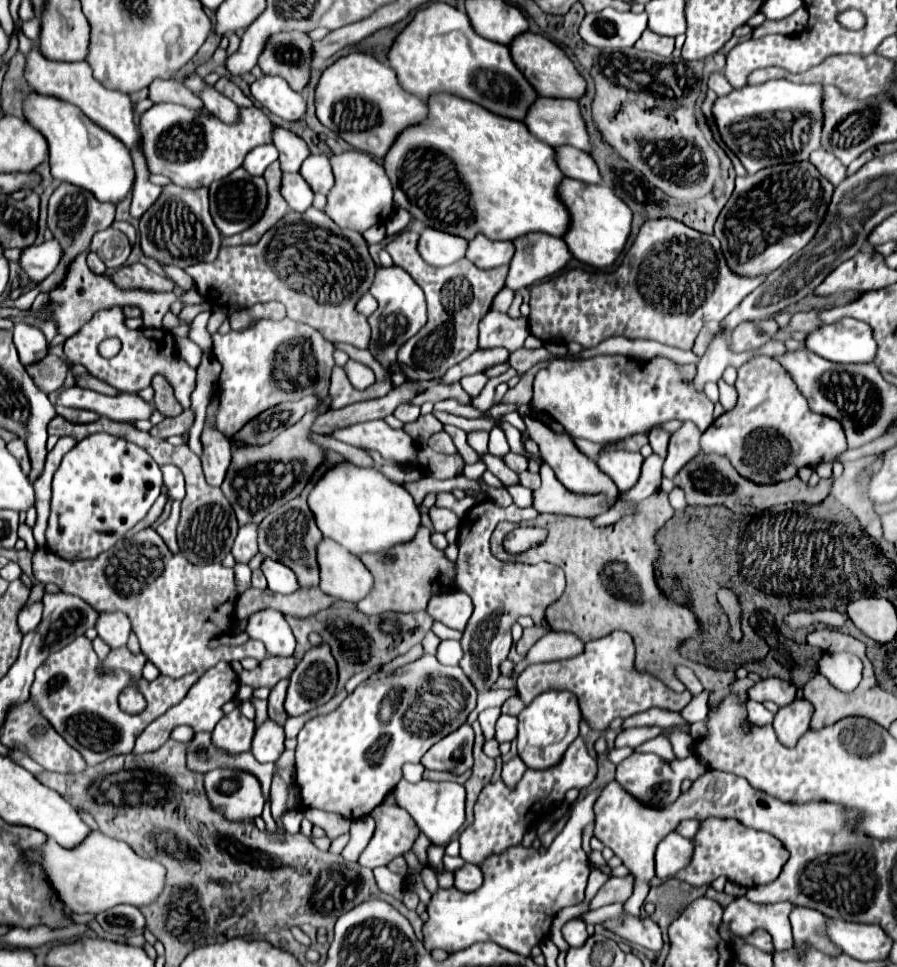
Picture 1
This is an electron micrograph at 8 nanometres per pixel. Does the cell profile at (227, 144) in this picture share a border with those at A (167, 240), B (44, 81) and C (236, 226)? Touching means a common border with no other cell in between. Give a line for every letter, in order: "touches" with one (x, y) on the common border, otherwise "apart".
A: touches (188, 187)
B: touches (141, 137)
C: touches (225, 176)

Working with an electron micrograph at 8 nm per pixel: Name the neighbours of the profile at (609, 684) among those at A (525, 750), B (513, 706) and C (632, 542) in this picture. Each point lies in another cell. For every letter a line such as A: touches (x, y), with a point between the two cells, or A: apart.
A: touches (559, 690)
B: touches (521, 699)
C: touches (634, 657)

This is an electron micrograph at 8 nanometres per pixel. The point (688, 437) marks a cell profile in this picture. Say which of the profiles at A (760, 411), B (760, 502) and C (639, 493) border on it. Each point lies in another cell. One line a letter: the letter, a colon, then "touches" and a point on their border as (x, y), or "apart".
A: touches (699, 441)
B: touches (685, 465)
C: touches (662, 465)

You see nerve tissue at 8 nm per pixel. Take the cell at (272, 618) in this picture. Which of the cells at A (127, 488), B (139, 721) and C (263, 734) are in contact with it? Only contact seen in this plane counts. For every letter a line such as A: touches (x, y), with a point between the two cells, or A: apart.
A: apart
B: apart
C: apart

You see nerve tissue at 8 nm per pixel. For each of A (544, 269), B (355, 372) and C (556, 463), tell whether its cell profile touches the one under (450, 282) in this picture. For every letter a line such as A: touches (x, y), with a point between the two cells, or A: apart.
A: touches (507, 275)
B: apart
C: apart

